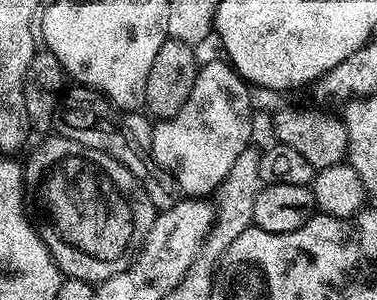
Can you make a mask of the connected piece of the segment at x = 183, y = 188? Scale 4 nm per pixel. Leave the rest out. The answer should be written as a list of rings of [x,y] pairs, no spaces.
[[[203,62],[198,69],[196,85],[192,85],[192,93],[188,93],[188,101],[184,101],[184,109],[176,113],[176,117],[164,119],[153,124],[152,153],[155,161],[178,183],[178,190],[186,197],[210,197],[217,192],[218,186],[228,177],[232,165],[246,147],[251,146],[250,134],[254,131],[254,123],[250,120],[250,91],[245,78],[239,75],[229,62]]]

